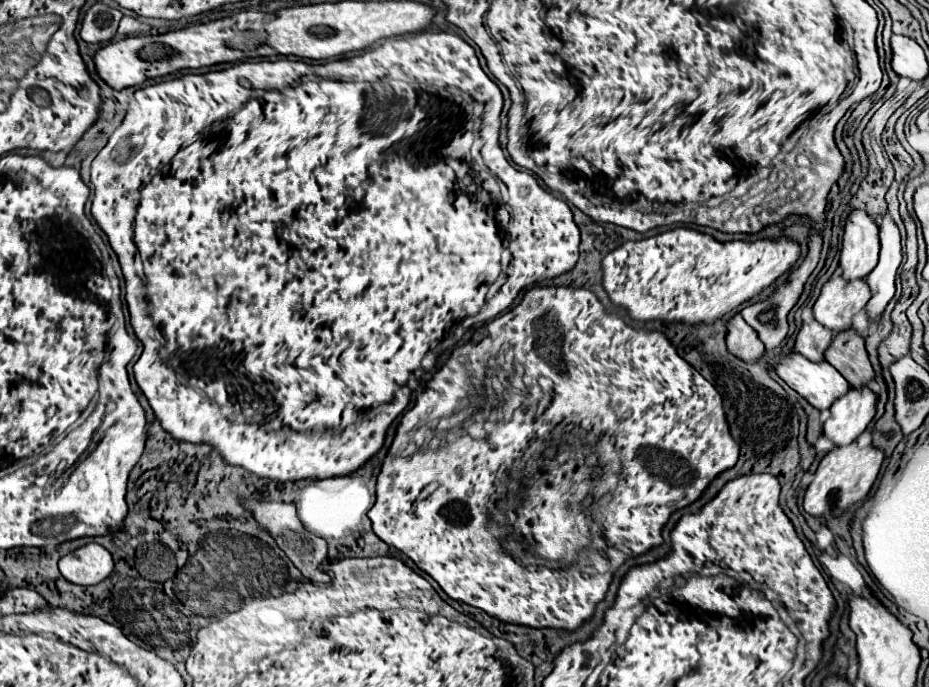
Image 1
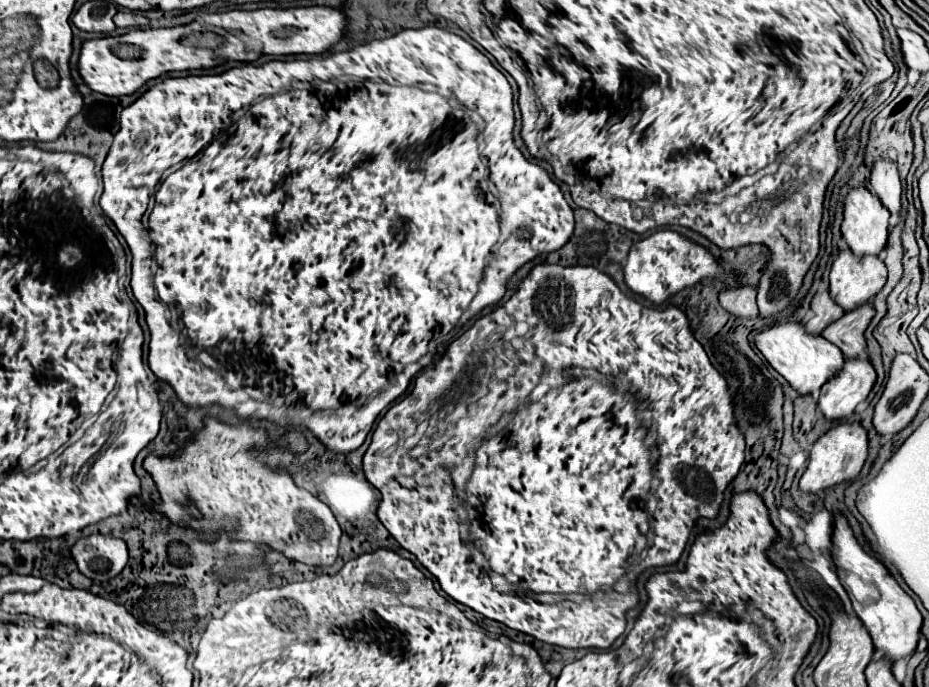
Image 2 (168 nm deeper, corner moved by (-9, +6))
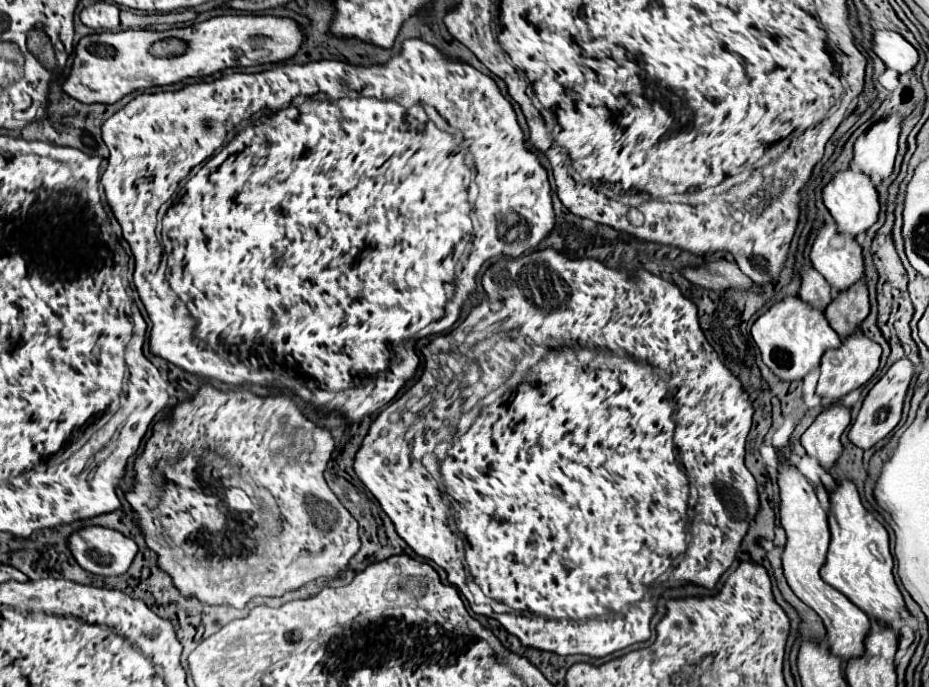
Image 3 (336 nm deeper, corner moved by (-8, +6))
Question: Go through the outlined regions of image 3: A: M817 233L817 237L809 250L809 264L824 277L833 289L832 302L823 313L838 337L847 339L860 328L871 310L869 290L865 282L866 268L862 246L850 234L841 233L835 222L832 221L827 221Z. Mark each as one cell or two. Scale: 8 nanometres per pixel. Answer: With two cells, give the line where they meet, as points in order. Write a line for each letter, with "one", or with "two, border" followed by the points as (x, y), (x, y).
A: two, border (864, 279), (860, 279), (848, 289), (834, 292)

